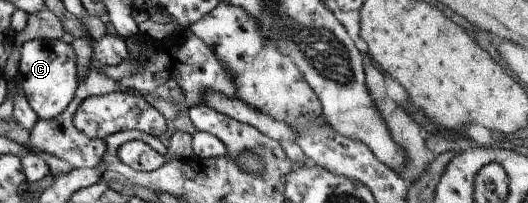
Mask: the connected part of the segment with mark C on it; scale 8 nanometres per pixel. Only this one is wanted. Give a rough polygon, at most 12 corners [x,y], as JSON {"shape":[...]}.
{"shape":[[63,39],[20,48],[17,80],[38,119],[52,119],[78,84]]}

